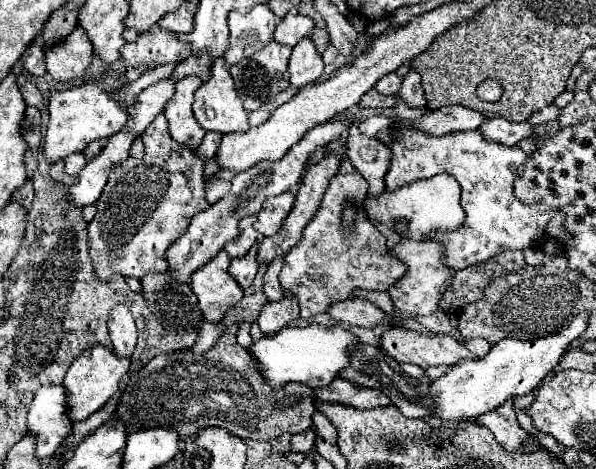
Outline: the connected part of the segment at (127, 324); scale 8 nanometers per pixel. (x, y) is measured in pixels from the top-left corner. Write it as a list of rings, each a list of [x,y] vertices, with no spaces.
[[[117,305],[113,309],[111,323],[109,323],[109,335],[113,341],[115,355],[131,357],[137,345],[137,327],[135,327],[131,311],[125,305]]]

